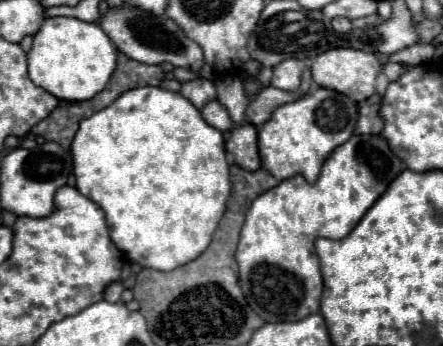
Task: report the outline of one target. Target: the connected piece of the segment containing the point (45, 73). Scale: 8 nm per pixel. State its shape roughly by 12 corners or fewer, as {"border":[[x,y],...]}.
{"border":[[45,19],[29,79],[87,101],[115,71],[99,23]]}

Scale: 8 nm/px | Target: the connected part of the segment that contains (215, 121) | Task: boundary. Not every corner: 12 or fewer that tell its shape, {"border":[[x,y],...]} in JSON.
{"border":[[217,99],[205,103],[201,115],[219,131],[233,127]]}

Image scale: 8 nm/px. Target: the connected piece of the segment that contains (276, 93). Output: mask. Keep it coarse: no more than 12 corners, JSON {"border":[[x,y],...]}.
{"border":[[303,71],[297,91],[263,87],[247,107],[247,119],[261,125],[281,103],[291,103],[311,89],[311,73]]}

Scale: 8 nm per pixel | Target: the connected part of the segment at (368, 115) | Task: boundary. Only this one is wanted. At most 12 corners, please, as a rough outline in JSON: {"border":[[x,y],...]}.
{"border":[[375,93],[359,103],[361,133],[381,133],[385,121],[379,115],[383,95]]}

